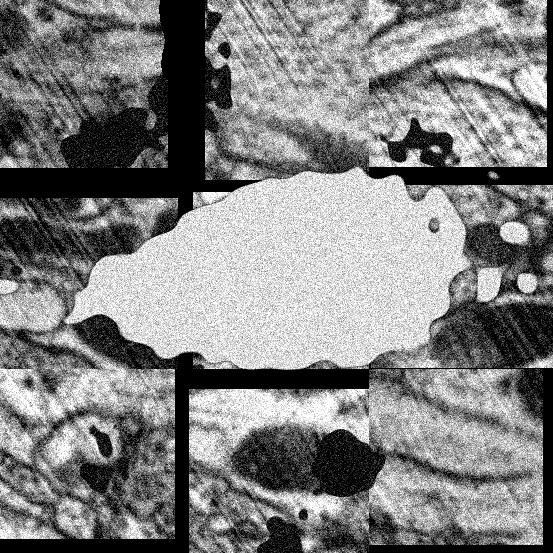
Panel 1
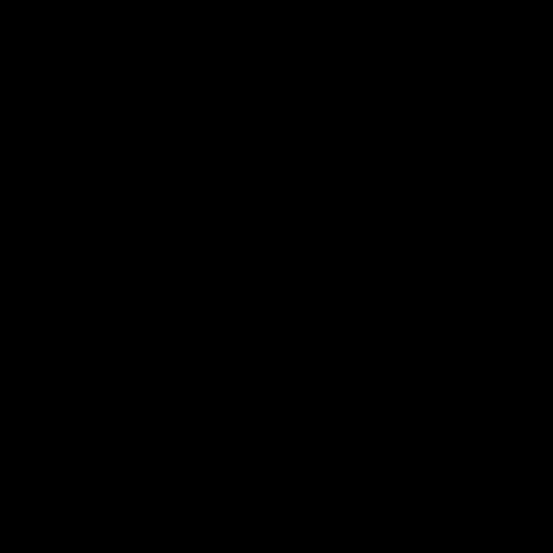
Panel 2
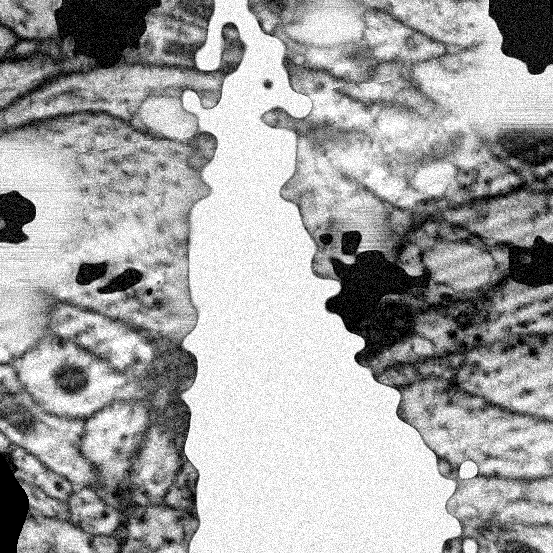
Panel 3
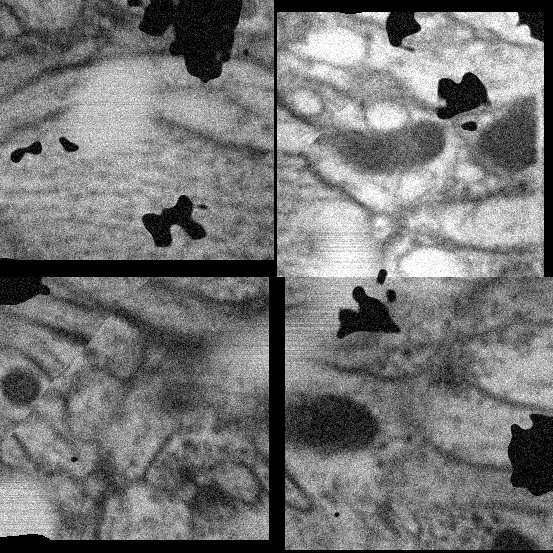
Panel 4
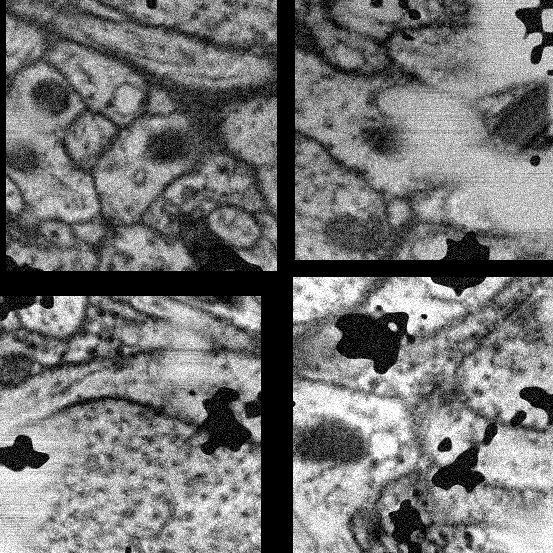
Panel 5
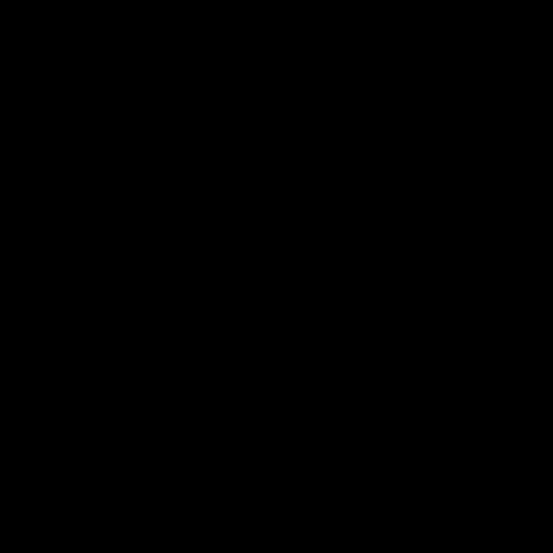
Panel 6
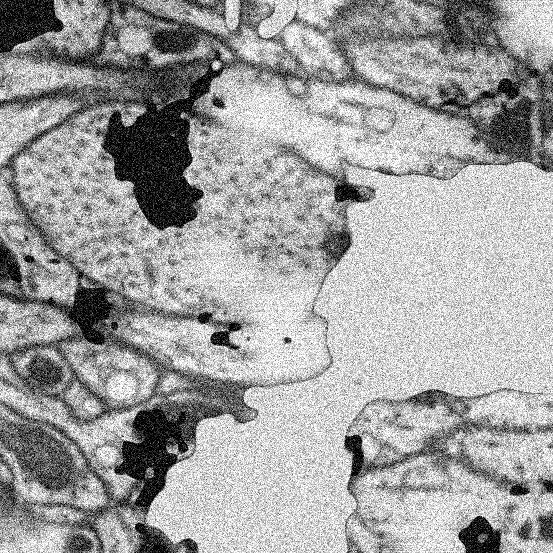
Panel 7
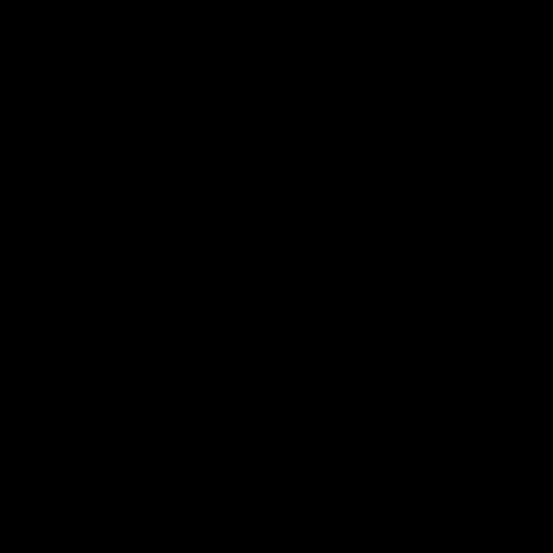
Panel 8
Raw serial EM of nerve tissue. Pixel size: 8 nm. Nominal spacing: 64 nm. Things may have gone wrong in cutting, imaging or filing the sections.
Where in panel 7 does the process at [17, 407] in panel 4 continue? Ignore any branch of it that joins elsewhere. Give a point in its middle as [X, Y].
[42, 368]

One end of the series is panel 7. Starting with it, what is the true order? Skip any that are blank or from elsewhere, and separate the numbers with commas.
7, 5, 4, 3, 1

